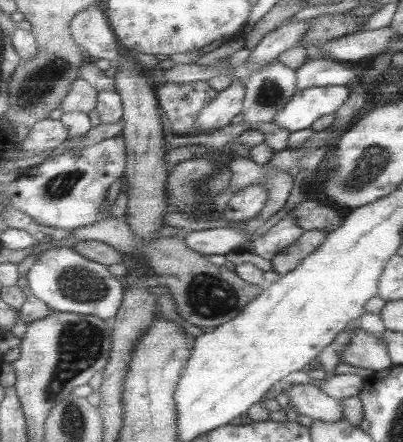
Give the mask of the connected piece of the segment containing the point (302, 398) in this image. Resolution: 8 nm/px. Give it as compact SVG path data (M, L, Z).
M317 382L307 385L284 385L283 392L289 396L290 403L293 403L294 409L297 409L299 415L307 415L314 421L341 421L344 419L342 400L325 395Z

